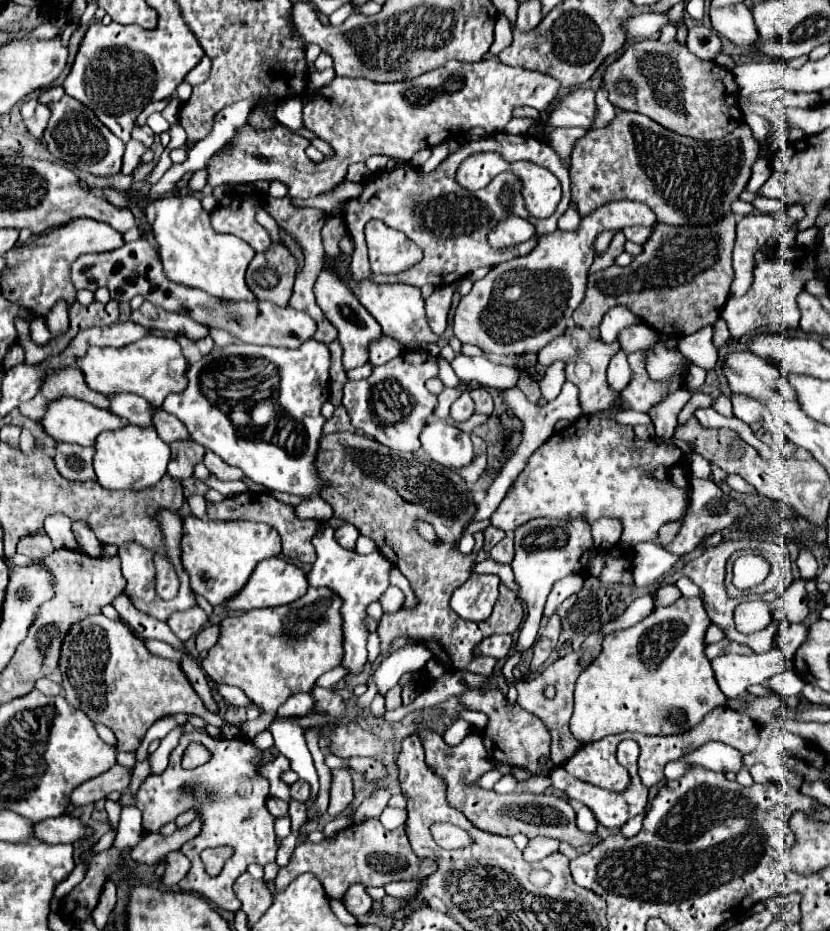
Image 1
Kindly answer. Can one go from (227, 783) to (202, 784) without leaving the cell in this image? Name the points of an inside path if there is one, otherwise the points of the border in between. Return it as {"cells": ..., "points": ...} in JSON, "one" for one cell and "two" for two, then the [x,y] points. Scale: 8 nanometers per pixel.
{"cells":"one","points":[[215,780]]}

